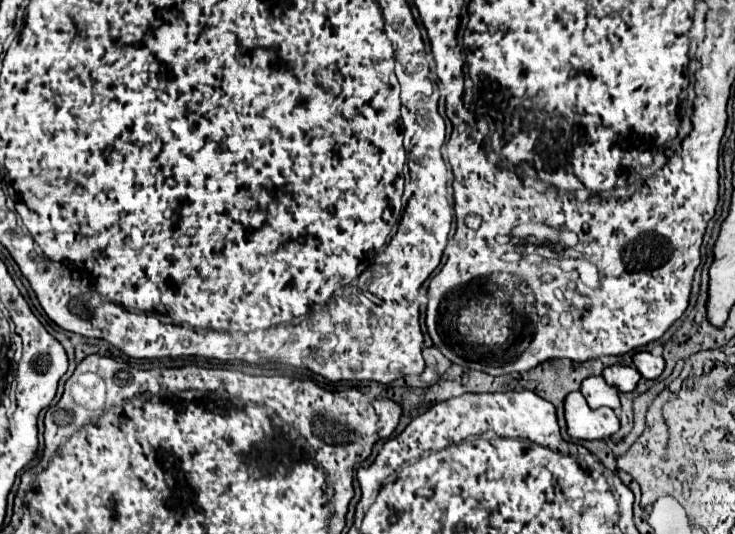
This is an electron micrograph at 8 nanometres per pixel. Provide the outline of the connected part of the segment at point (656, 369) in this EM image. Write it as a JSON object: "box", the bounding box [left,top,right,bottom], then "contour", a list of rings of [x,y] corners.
{"box":[632,350,664,380],"contour":[[[646,350],[636,352],[632,360],[634,360],[636,370],[638,370],[644,378],[650,378],[650,380],[658,378],[658,376],[662,374],[662,370],[664,370],[664,358],[662,358],[662,356],[654,356],[654,354],[646,352]]]}

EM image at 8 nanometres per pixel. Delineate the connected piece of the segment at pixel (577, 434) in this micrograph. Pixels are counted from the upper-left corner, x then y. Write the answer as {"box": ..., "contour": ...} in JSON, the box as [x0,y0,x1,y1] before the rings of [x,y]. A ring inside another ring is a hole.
{"box":[564,392,620,440],"contour":[[[572,392],[564,400],[566,430],[572,438],[582,440],[608,440],[620,428],[620,420],[614,410],[598,408],[592,410],[580,392]]]}

